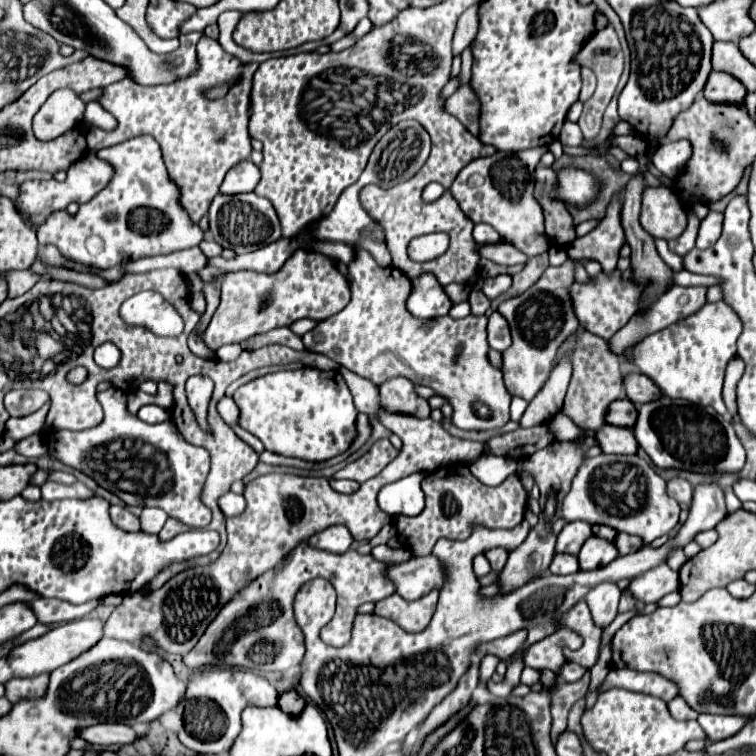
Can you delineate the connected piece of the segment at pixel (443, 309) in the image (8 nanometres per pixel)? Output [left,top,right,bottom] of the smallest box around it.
[406,273,452,319]

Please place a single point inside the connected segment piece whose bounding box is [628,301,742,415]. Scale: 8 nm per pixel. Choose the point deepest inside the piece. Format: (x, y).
(687, 360)

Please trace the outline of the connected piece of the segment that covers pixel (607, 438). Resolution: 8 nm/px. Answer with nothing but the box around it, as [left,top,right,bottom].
[596,425,638,455]

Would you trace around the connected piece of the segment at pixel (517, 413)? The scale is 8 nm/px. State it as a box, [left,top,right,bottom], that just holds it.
[510,397,528,423]

